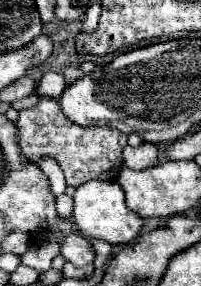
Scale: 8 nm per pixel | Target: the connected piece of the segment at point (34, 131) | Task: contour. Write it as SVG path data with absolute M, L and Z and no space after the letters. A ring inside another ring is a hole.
M43 98L35 108L27 108L19 112L17 120L19 146L23 156L37 164L41 158L49 156L57 160L61 166L67 186L81 186L85 180L117 180L119 170L123 166L123 148L127 144L127 136L109 126L77 126L63 112L57 100Z

